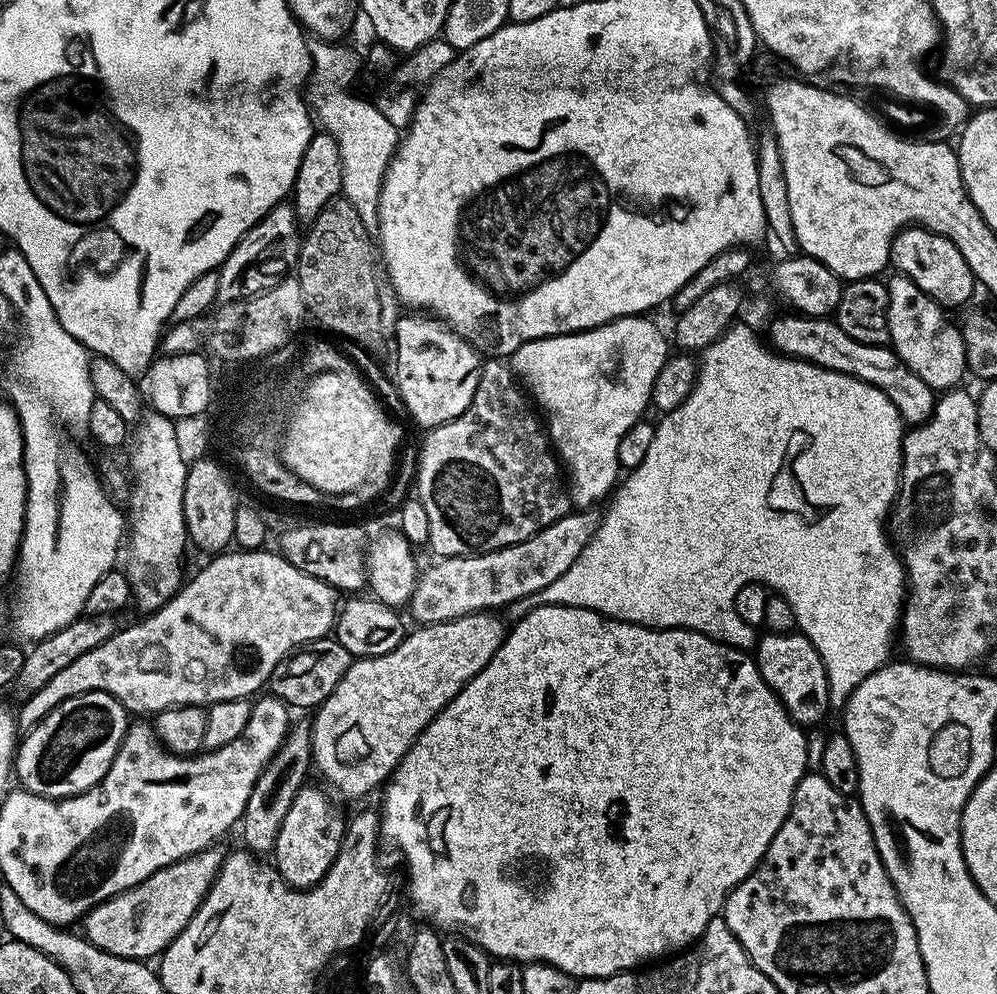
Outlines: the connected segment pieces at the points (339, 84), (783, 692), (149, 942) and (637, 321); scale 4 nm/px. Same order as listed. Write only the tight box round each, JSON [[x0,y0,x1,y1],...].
[[307,37,400,234],[754,632,830,724],[82,846,225,962],[510,314,669,509]]

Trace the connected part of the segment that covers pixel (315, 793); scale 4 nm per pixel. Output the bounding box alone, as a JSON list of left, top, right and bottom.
[274,788,346,888]

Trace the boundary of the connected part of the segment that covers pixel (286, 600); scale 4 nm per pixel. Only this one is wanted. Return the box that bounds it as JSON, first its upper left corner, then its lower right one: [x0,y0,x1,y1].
[18,550,338,733]

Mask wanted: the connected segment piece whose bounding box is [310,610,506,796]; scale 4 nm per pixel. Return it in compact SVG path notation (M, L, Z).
M485 610L482 612L471 612L462 618L454 618L441 624L425 624L417 627L415 629L417 632L409 631L405 635L404 641L398 646L394 646L394 650L390 650L390 654L353 659L350 670L346 670L342 682L338 682L338 686L334 686L330 698L326 698L321 702L320 707L315 709L313 716L316 717L311 717L310 720L312 726L312 763L315 771L316 769L320 771L321 778L325 780L323 783L325 785L333 784L344 796L364 796L371 788L377 787L376 789L379 789L391 776L392 771L398 767L402 757L407 754L412 743L418 738L418 734L422 734L424 727L460 693L462 686L466 682L473 680L488 665L490 658L494 658L494 654L500 648L500 645L503 644L506 635L506 624L504 628L503 622L496 616L499 615L495 611Z

